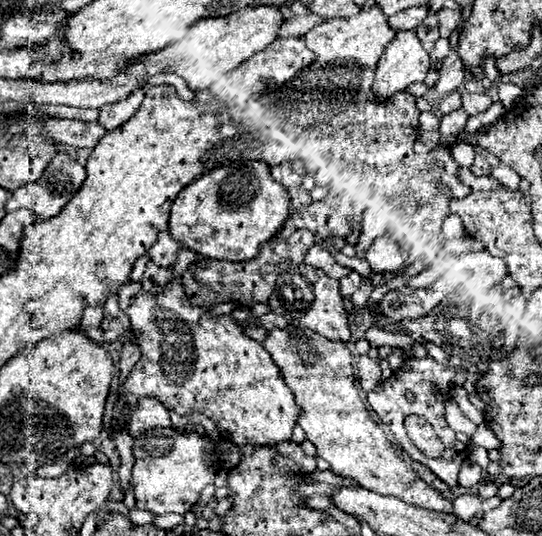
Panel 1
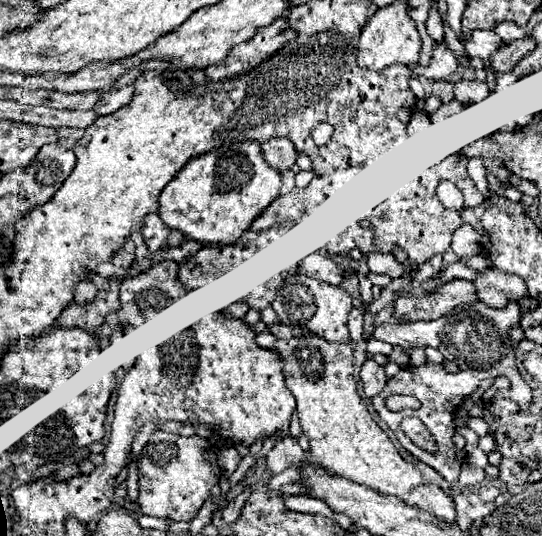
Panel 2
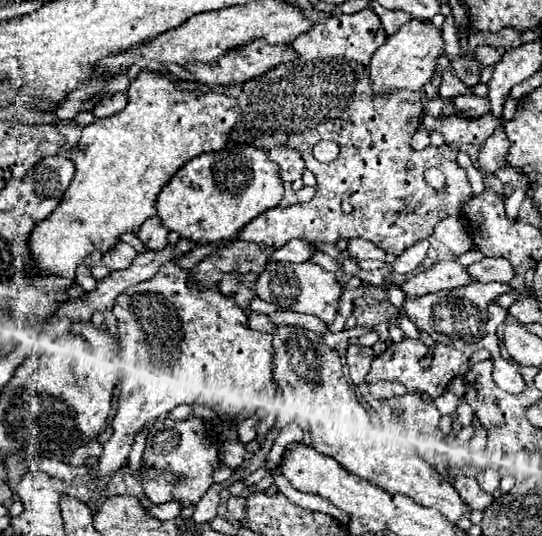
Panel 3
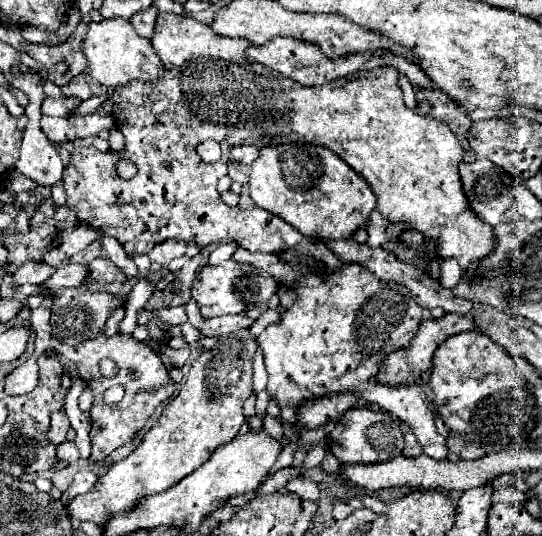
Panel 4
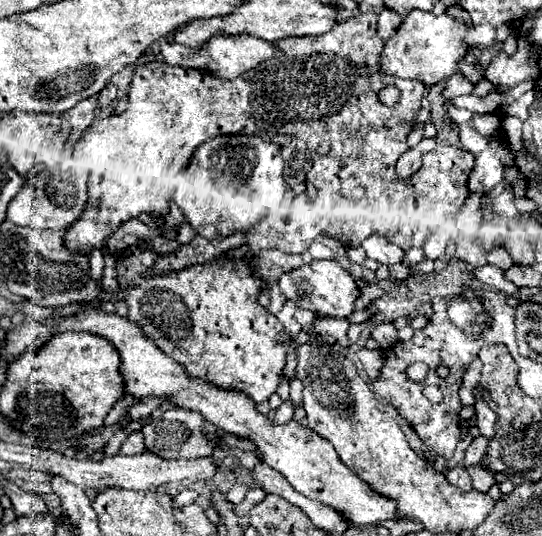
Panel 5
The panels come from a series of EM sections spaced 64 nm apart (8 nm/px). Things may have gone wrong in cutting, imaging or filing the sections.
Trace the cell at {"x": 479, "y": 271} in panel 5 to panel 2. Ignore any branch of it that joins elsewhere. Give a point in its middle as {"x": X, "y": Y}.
{"x": 410, "y": 308}

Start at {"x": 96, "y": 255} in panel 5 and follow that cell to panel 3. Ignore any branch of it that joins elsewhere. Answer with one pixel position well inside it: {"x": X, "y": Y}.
{"x": 87, "y": 281}

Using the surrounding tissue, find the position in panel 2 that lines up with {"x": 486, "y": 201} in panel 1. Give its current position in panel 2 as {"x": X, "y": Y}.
{"x": 494, "y": 211}

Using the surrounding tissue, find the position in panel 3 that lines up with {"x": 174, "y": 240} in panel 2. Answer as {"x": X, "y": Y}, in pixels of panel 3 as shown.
{"x": 172, "y": 246}

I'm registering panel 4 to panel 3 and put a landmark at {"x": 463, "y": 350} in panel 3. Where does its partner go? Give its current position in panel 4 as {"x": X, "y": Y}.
{"x": 71, "y": 352}

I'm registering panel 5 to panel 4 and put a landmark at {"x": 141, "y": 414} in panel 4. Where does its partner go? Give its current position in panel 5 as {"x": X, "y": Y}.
{"x": 407, "y": 415}

